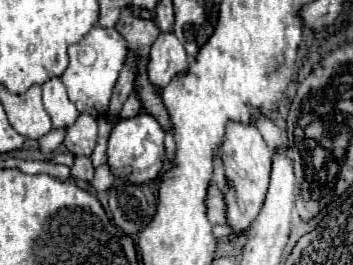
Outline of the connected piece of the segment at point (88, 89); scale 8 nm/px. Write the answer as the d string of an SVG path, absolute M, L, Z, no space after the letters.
M94 26L80 42L68 48L70 64L62 74L62 82L68 90L68 98L74 102L80 114L90 114L94 118L104 116L112 96L112 88L124 66L126 54L128 54L126 40L122 40L120 32L114 28L98 28L98 26Z

